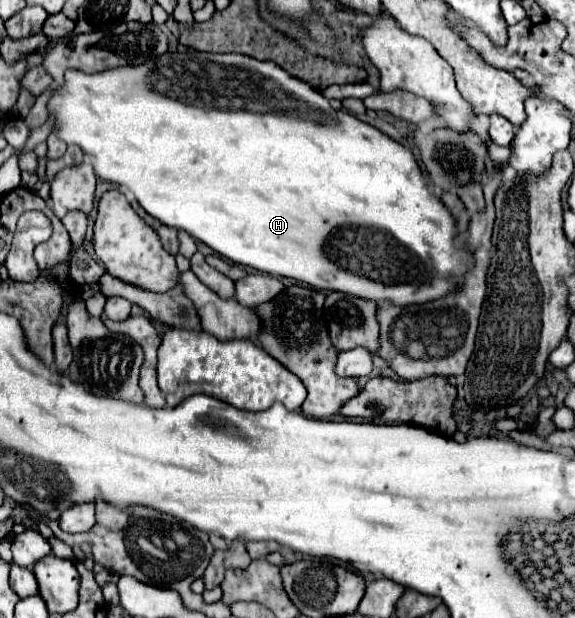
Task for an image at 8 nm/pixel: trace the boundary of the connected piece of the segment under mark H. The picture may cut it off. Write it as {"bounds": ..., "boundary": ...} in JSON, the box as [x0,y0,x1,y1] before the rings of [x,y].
{"bounds":[48,50,472,306],"boundary":[[[188,50],[182,54],[166,52],[154,58],[154,62],[118,66],[94,74],[66,70],[64,84],[52,90],[52,96],[48,100],[48,114],[54,116],[52,130],[58,134],[58,138],[66,144],[80,146],[102,182],[126,186],[150,216],[176,230],[186,230],[192,238],[208,244],[214,252],[232,260],[234,264],[250,266],[272,276],[288,276],[318,290],[346,292],[376,302],[392,300],[406,306],[412,302],[428,302],[428,298],[438,298],[438,294],[448,294],[448,290],[452,290],[452,286],[460,282],[464,266],[472,262],[472,258],[464,258],[462,248],[456,248],[454,218],[444,208],[444,204],[428,192],[414,154],[374,126],[360,122],[352,114],[344,110],[332,110],[328,100],[318,90],[290,76],[274,62],[260,62],[244,54],[210,54]]]}

